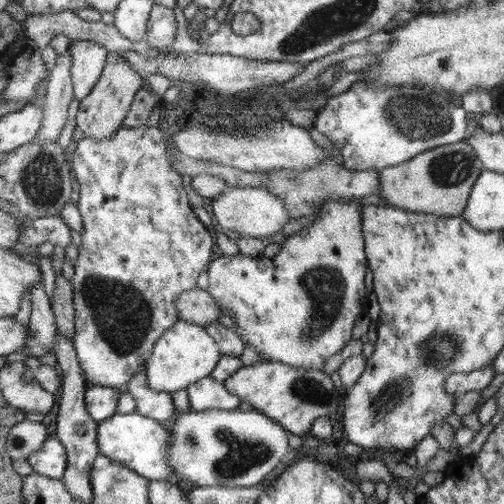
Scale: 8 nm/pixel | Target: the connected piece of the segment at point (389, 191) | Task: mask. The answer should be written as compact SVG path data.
M462 140L420 152L405 163L380 168L378 195L397 209L445 217L460 216L466 208L472 186L484 169L472 146Z

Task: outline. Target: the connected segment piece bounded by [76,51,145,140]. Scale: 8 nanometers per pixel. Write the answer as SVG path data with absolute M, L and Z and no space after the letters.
M108 51L106 64L94 89L86 98L80 100L76 114L76 128L82 130L83 136L92 140L110 140L114 132L118 132L126 118L134 96L145 86L140 74L120 56Z

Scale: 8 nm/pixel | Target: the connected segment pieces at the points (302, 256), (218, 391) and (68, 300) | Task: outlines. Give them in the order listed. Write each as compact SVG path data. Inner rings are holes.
M330 200L326 201L319 208L318 216L312 224L303 226L300 231L292 235L286 235L279 253L272 258L266 258L264 255L250 258L250 256L238 253L236 255L223 254L222 257L212 260L208 263L206 270L209 282L207 292L218 302L222 309L232 310L236 323L239 325L238 328L234 328L235 332L242 337L242 341L244 341L247 347L256 348L263 354L267 358L266 362L278 362L292 368L322 369L327 359L343 350L348 345L348 342L352 340L354 323L365 312L368 301L366 284L364 282L366 267L365 242L363 232L361 231L361 207L358 204L352 203L352 201Z
M204 377L198 382L190 383L186 388L190 408L194 412L205 410L229 411L238 409L240 399L226 389L223 381Z
M61 274L56 276L56 290L51 299L51 307L55 315L55 324L59 336L73 342L75 335L75 307L73 290L70 281Z

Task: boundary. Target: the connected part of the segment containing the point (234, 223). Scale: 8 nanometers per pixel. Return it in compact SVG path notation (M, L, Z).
M232 187L225 189L209 201L209 206L220 227L235 230L242 237L266 238L290 222L290 213L280 197L266 190L266 187Z

